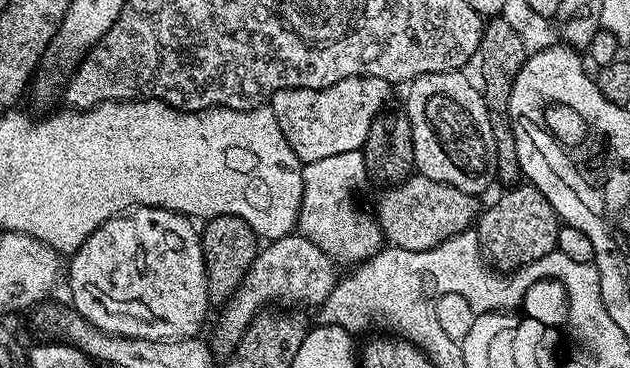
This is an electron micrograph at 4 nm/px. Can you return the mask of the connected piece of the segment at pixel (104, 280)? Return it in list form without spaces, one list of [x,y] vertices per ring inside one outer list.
[[[138,206],[117,218],[106,220],[71,255],[66,266],[68,290],[72,293],[70,305],[90,324],[107,334],[120,334],[123,338],[146,340],[172,340],[199,335],[200,325],[208,314],[210,299],[204,267],[204,253],[200,247],[200,234],[183,214],[164,210],[160,206]]]

